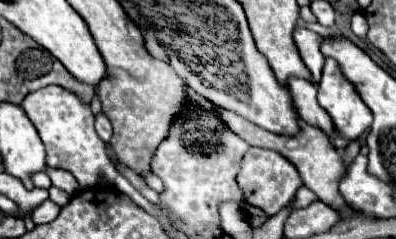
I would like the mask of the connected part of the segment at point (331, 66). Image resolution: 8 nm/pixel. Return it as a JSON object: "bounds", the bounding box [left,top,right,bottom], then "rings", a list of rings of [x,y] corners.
{"bounds":[318,60,372,150],"rings":[[[326,60],[324,62],[324,72],[322,72],[322,80],[318,84],[318,104],[330,114],[332,122],[334,122],[334,130],[328,136],[330,144],[336,150],[346,148],[352,140],[358,140],[372,124],[372,112],[370,108],[358,98],[358,92],[354,90],[354,86],[350,86],[350,82],[346,82],[342,78],[342,72],[338,70],[338,64],[334,60]]]}

